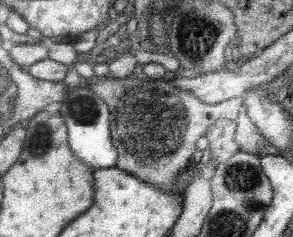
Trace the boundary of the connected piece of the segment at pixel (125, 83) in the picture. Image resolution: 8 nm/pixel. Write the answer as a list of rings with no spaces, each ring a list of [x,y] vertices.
[[[130,75],[126,78],[108,77],[86,85],[91,93],[96,93],[105,103],[109,103],[108,111],[113,111],[113,147],[116,149],[116,167],[128,175],[137,176],[144,183],[152,184],[162,191],[174,193],[177,175],[181,169],[191,163],[191,155],[195,153],[195,141],[207,133],[207,129],[221,119],[234,121],[240,107],[241,98],[231,98],[213,105],[201,103],[193,92],[176,88],[166,80],[153,80],[144,76]]]

